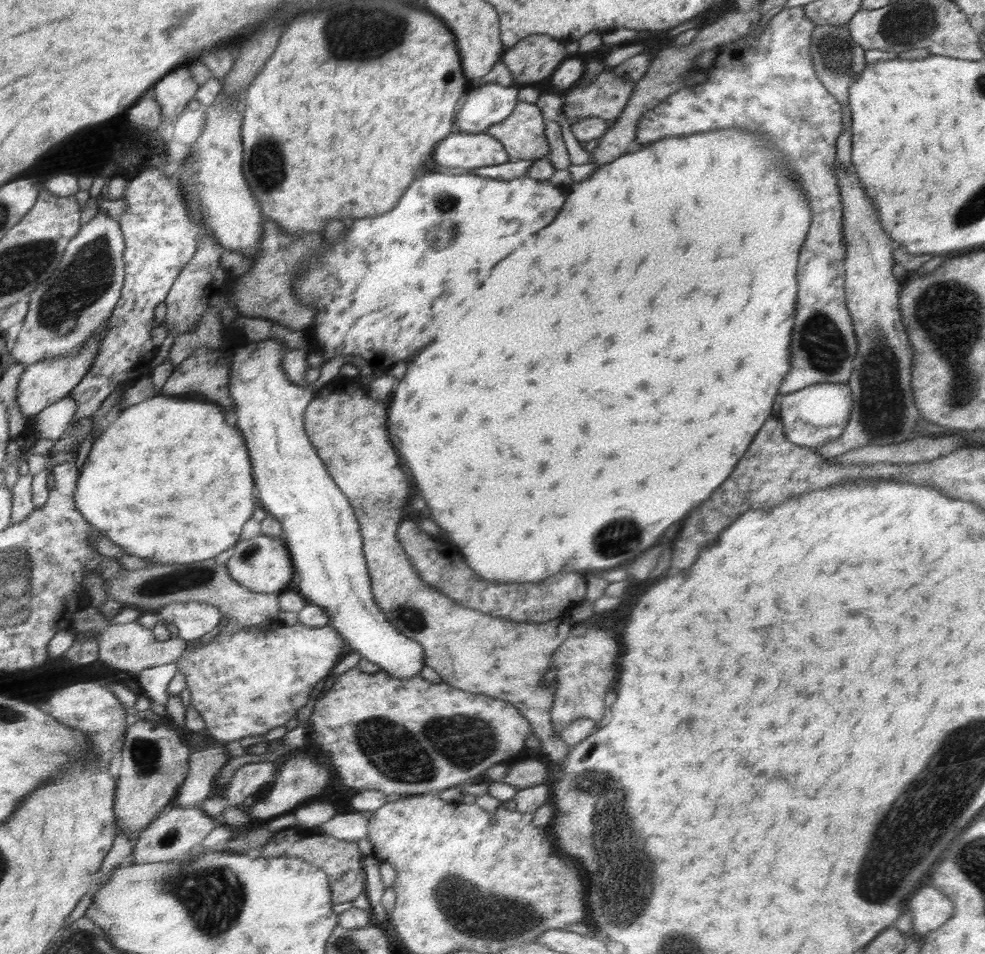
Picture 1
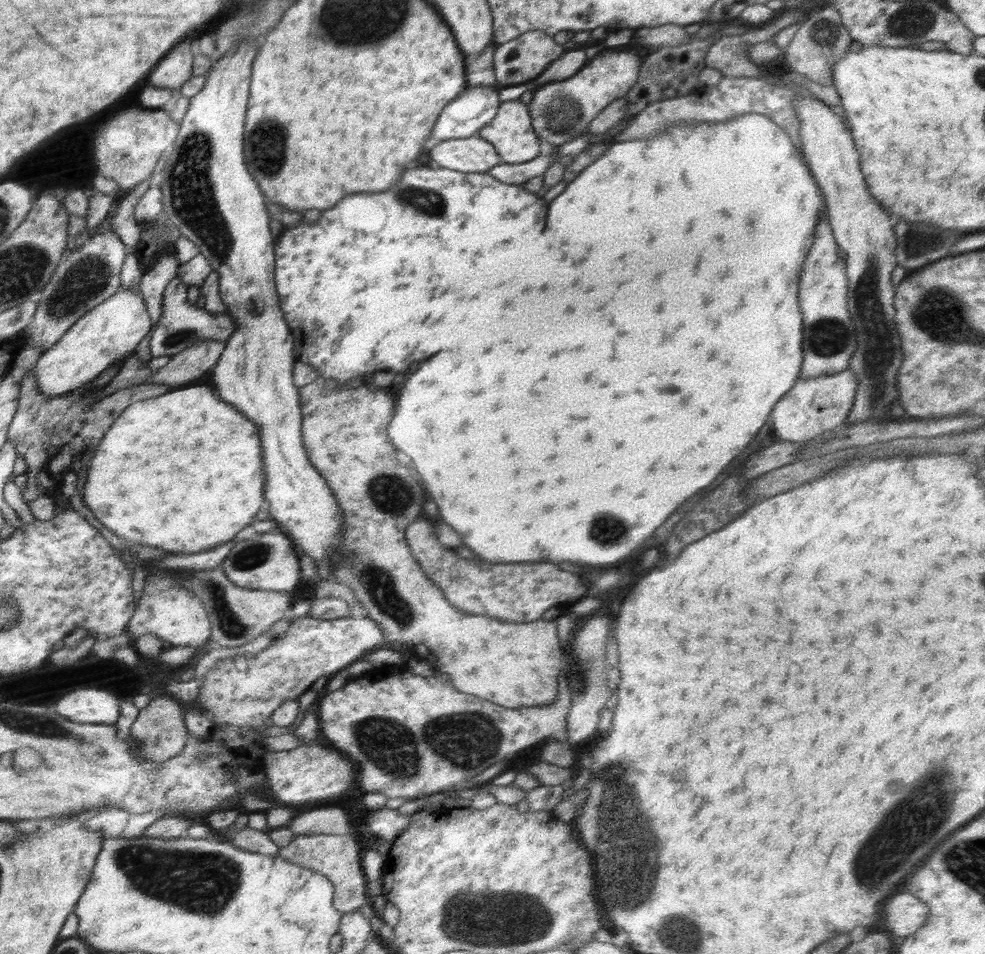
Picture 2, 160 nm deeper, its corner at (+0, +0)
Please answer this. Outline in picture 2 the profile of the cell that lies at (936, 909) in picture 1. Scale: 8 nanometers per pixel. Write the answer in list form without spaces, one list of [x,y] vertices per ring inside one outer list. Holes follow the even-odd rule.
[[[896,894],[881,908],[884,928],[891,936],[914,934],[926,922],[929,912],[929,906],[910,894]]]

